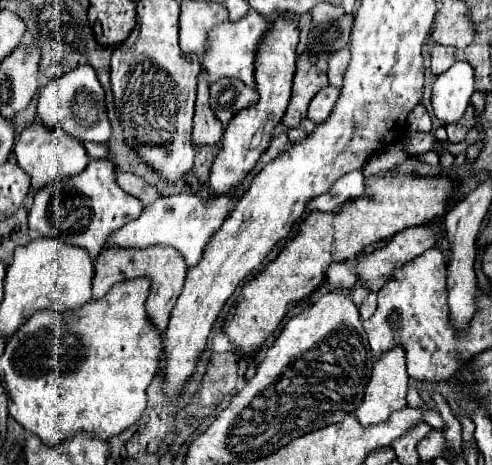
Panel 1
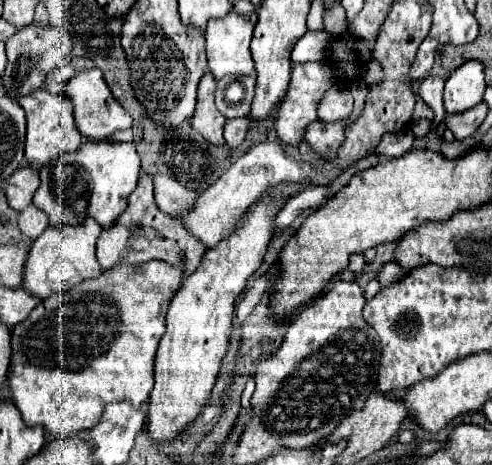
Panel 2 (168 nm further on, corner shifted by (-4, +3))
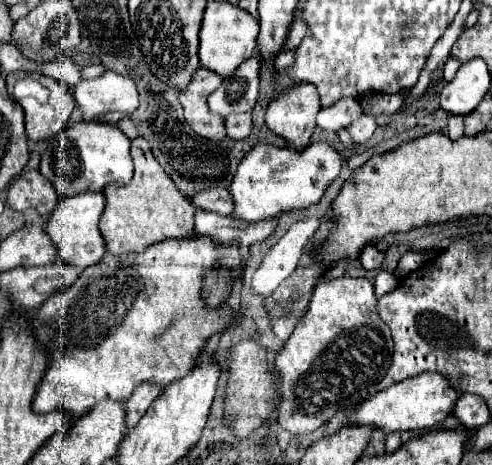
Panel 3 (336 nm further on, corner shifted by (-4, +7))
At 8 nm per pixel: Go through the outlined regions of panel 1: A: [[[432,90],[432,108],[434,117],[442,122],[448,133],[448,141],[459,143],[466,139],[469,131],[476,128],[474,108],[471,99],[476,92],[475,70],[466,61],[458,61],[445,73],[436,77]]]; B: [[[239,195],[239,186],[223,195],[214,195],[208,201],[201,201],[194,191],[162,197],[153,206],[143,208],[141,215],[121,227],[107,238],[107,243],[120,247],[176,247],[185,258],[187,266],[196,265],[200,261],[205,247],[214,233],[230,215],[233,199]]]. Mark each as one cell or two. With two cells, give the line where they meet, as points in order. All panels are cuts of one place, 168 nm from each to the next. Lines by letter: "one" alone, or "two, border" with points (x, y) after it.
A: two, border (470, 104), (458, 120), (443, 125)
B: one

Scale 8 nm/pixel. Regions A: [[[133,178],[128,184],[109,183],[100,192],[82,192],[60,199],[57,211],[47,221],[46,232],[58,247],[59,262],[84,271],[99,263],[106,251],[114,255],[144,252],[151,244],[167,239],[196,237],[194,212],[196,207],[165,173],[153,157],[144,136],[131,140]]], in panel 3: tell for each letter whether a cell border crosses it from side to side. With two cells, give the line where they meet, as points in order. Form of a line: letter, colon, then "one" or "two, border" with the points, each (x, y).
A: two, border (104, 191), (105, 203), (99, 216), (98, 227), (106, 250)

